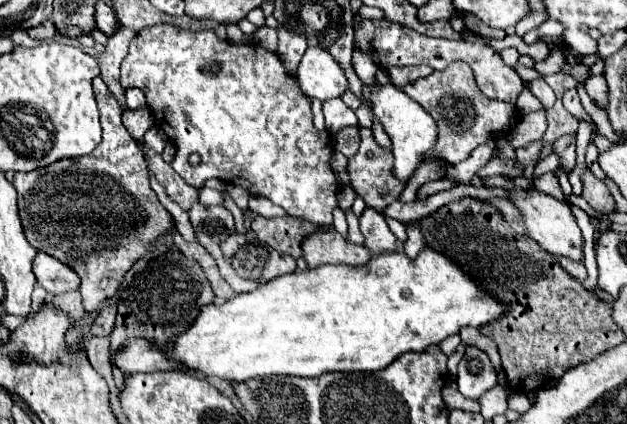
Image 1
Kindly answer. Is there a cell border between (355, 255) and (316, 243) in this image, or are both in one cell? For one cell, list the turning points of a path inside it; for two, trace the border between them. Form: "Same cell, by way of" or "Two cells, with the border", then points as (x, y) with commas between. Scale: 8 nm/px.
Same cell, by way of (334, 251)

